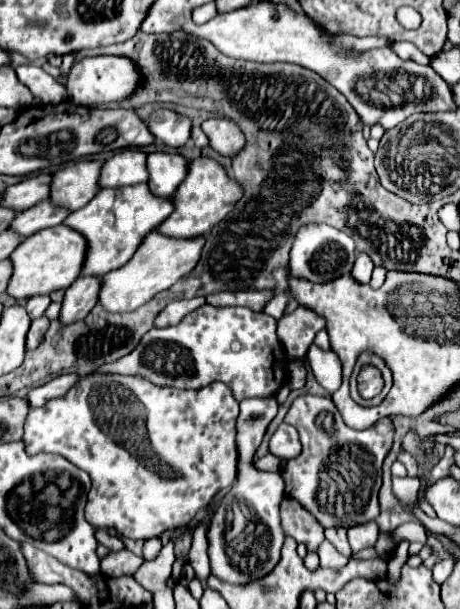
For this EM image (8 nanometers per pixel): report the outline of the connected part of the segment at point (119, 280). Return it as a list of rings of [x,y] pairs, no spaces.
[[[149,233],[141,245],[137,247],[133,259],[125,263],[123,267],[109,271],[101,277],[99,287],[99,305],[109,313],[125,313],[135,311],[137,307],[145,305],[153,295],[159,291],[169,289],[173,283],[177,283],[185,273],[197,265],[197,257],[201,257],[201,245],[205,245],[205,237],[195,239],[169,239],[161,237],[159,233]]]

